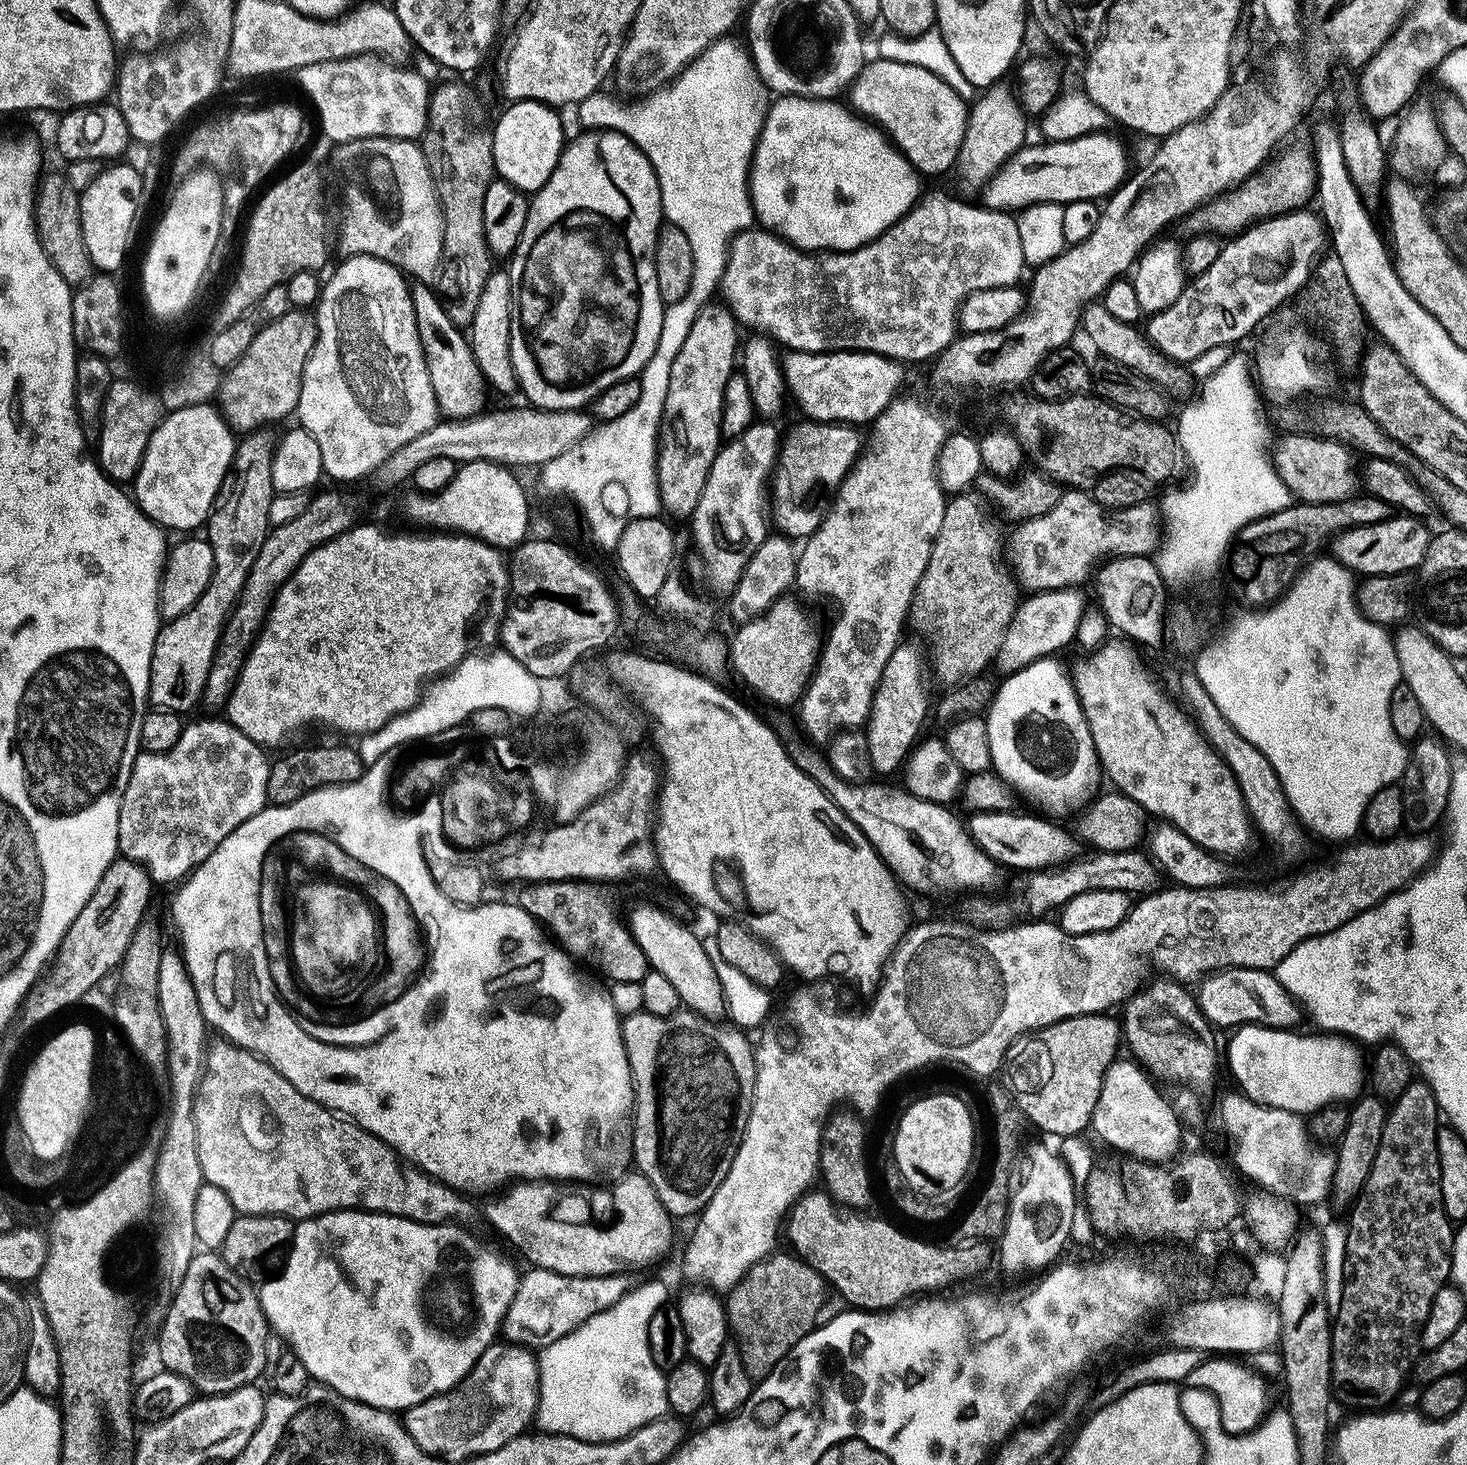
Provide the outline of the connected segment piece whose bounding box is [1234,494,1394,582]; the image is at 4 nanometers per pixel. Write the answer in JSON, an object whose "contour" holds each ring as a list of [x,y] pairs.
{"contour":[[[1369,494],[1344,500],[1340,504],[1296,502],[1286,510],[1264,516],[1243,528],[1234,552],[1235,567],[1238,572],[1256,572],[1252,568],[1258,568],[1258,578],[1262,578],[1264,582],[1272,582],[1276,578],[1291,578],[1293,581],[1304,571],[1309,561],[1321,555],[1320,547],[1324,543],[1325,547],[1334,534],[1347,532],[1350,528],[1361,528],[1363,524],[1380,524],[1383,520],[1393,519],[1393,516],[1394,509],[1391,504]]]}

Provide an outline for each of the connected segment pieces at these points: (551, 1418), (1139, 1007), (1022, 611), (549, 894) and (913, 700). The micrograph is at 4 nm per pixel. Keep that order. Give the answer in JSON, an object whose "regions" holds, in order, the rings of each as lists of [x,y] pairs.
{"regions":[[[[654,1280],[650,1284],[644,1284],[641,1288],[633,1287],[628,1295],[621,1298],[617,1305],[611,1306],[604,1313],[597,1313],[596,1316],[586,1321],[584,1325],[578,1326],[572,1333],[566,1334],[560,1340],[553,1340],[539,1353],[540,1361],[540,1406],[536,1410],[535,1423],[540,1424],[539,1431],[549,1436],[569,1436],[575,1440],[585,1440],[591,1444],[608,1444],[611,1440],[625,1440],[630,1434],[642,1430],[647,1424],[653,1424],[655,1420],[665,1419],[670,1409],[667,1400],[667,1375],[654,1364],[654,1357],[650,1348],[650,1326],[654,1314],[662,1310],[664,1305],[669,1303],[668,1288],[660,1280]]],[[[1159,978],[1160,980],[1156,980],[1152,985],[1145,987],[1143,989],[1142,994],[1136,994],[1131,997],[1123,1005],[1122,1011],[1124,1011],[1124,1018],[1122,1017],[1122,1036],[1126,1041],[1126,1046],[1132,1050],[1131,1055],[1134,1057],[1136,1063],[1140,1066],[1140,1068],[1147,1070],[1157,1081],[1160,1080],[1169,1080],[1172,1084],[1189,1084],[1192,1088],[1204,1088],[1207,1084],[1212,1084],[1216,1080],[1216,1036],[1217,1033],[1214,1031],[1211,1024],[1205,1020],[1204,1016],[1200,1013],[1199,1007],[1192,1006],[1192,1008],[1156,1008],[1156,1004],[1152,1000],[1184,1000],[1188,996],[1188,992],[1183,983],[1177,982],[1171,978]]],[[[1077,589],[1035,593],[1020,604],[995,660],[1002,675],[1018,673],[1029,668],[1034,661],[1060,654],[1056,652],[1075,643],[1080,622],[1088,609],[1082,593]]],[[[564,880],[560,884],[533,884],[525,887],[518,903],[550,933],[551,939],[563,948],[577,965],[589,964],[593,973],[601,972],[605,981],[638,986],[648,977],[649,966],[642,946],[632,937],[632,929],[616,913],[603,887],[592,882]]],[[[901,643],[899,648],[894,650],[886,670],[882,674],[882,682],[876,687],[876,697],[872,703],[872,713],[866,725],[866,735],[868,737],[868,749],[870,750],[870,762],[873,773],[877,777],[892,776],[901,771],[907,765],[908,758],[912,754],[921,739],[920,731],[924,728],[924,723],[930,718],[930,706],[928,710],[928,688],[924,685],[924,652],[916,644]]]]}

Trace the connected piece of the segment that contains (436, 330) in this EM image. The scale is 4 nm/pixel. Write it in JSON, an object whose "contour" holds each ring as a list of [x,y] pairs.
{"contour":[[[430,284],[411,285],[414,318],[418,318],[418,338],[430,370],[430,386],[434,386],[436,401],[441,413],[449,421],[470,420],[485,411],[484,388],[486,381],[476,365],[469,337],[446,314],[437,289]]]}

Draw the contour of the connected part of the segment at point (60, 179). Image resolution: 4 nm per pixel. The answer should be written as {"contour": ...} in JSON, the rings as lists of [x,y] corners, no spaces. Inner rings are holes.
{"contour":[[[45,175],[38,185],[36,193],[36,229],[40,235],[42,250],[50,258],[54,270],[62,274],[67,284],[73,289],[87,284],[94,275],[92,259],[86,250],[86,238],[82,238],[82,210],[80,209],[81,193],[70,186],[67,175]]]}

